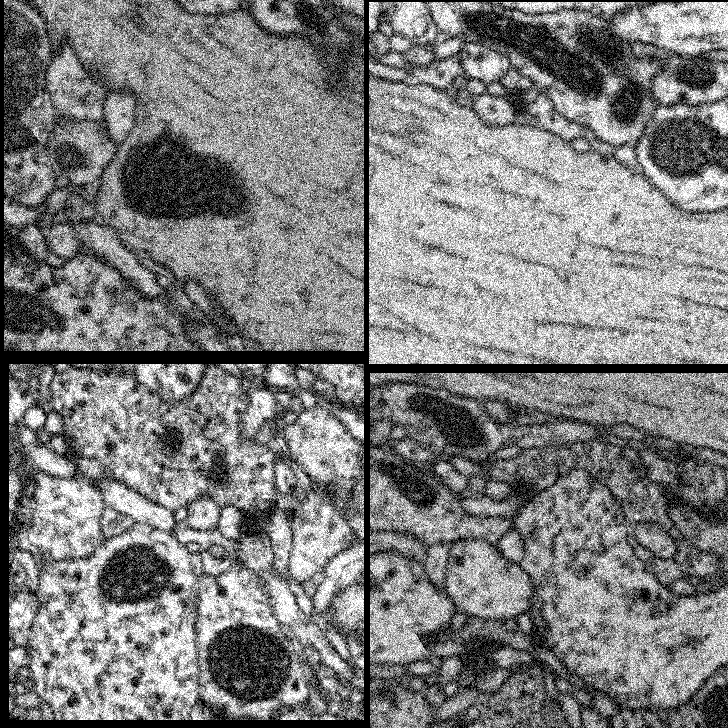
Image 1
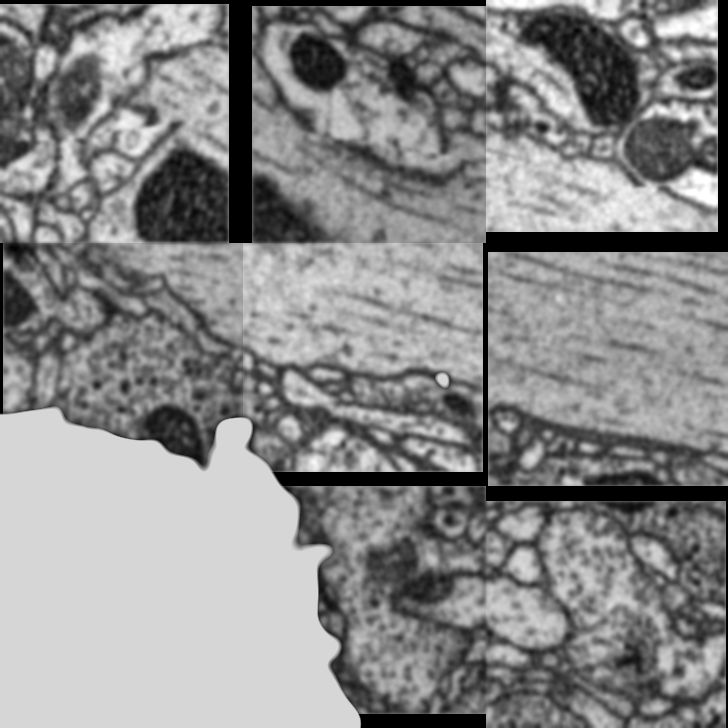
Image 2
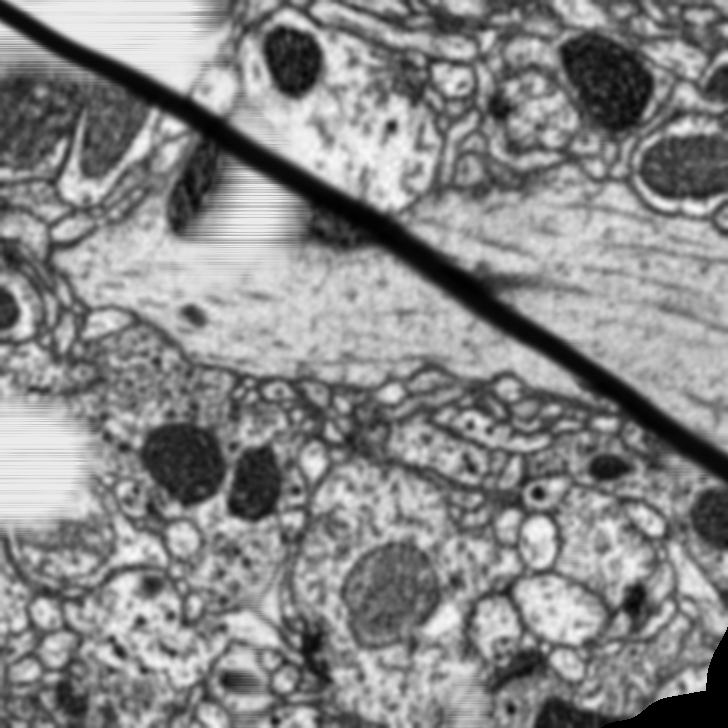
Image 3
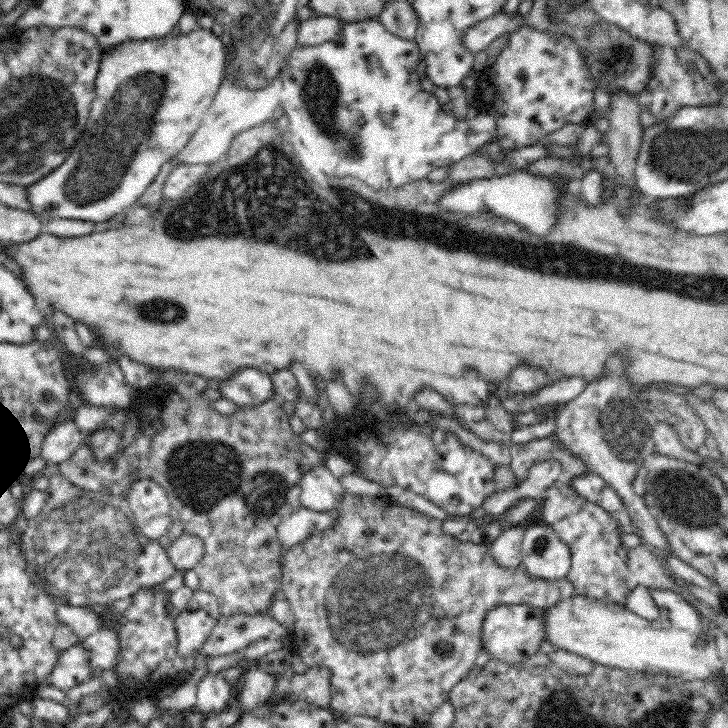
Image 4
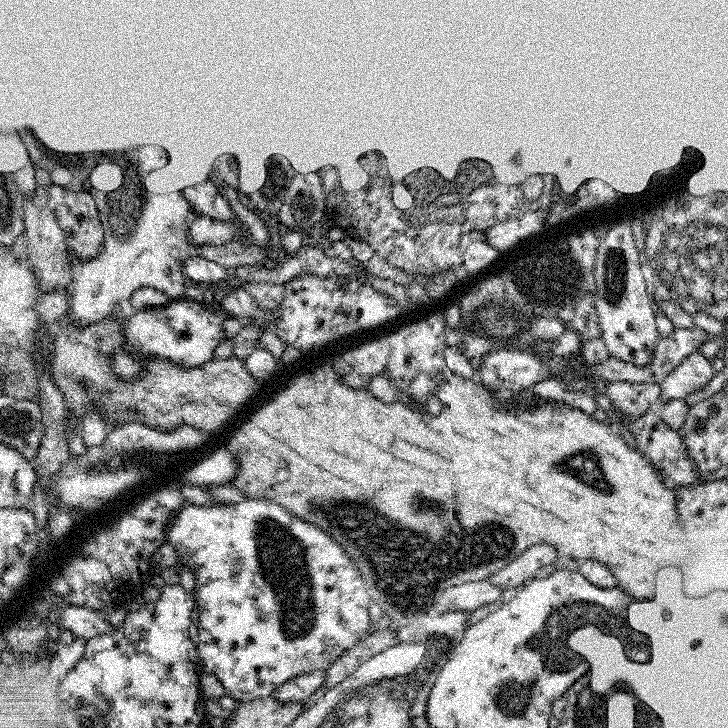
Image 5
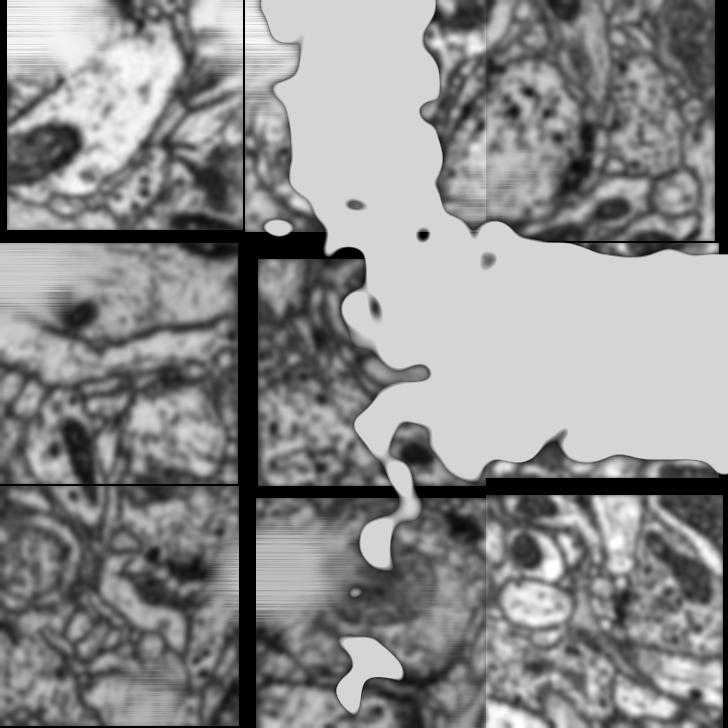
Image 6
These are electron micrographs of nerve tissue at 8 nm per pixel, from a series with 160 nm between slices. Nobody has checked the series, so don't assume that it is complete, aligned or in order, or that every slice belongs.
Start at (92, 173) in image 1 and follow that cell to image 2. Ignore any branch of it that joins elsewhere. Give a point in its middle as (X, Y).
(110, 170)

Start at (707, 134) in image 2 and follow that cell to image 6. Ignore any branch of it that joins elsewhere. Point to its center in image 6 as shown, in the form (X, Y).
(677, 194)

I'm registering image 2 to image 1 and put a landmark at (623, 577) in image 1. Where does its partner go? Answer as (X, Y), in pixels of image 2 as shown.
(639, 597)

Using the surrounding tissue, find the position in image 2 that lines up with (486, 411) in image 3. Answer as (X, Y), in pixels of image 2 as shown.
(474, 411)

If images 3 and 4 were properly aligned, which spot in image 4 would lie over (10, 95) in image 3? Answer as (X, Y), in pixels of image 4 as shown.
(18, 119)

